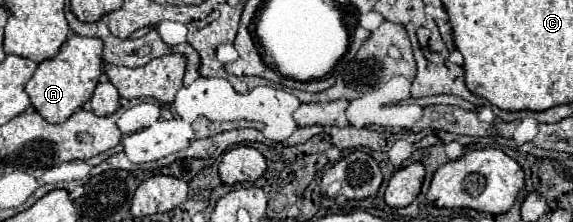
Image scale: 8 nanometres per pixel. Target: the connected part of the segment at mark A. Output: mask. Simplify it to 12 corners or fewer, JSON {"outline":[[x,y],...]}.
{"outline":[[70,35],[26,83],[32,107],[64,123],[94,93],[102,41]]}

